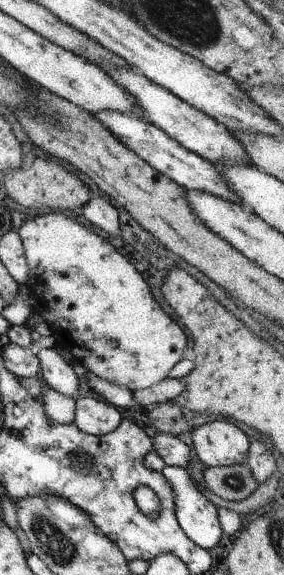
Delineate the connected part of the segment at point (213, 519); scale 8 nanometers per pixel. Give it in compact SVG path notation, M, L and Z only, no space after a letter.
M165 466L159 473L162 473L164 479L170 483L171 493L173 494L173 513L178 526L186 535L186 538L192 541L192 544L202 550L209 551L219 543L223 533L218 524L217 509L196 489L195 481L186 473L184 468Z

